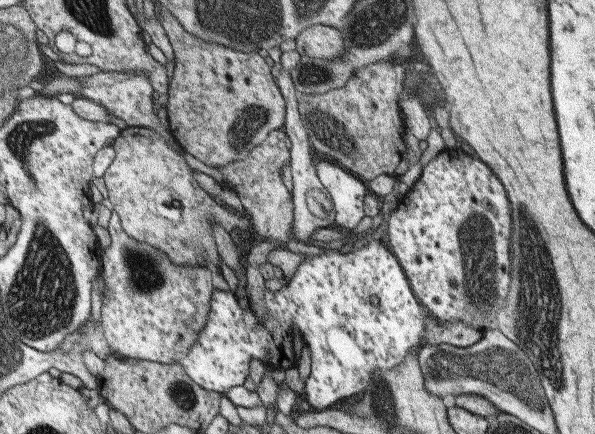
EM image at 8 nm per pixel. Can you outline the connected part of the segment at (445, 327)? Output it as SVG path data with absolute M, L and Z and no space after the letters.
M434 315L426 316L425 344L452 344L461 348L474 345L484 336L484 331L475 330L460 320L440 320Z

